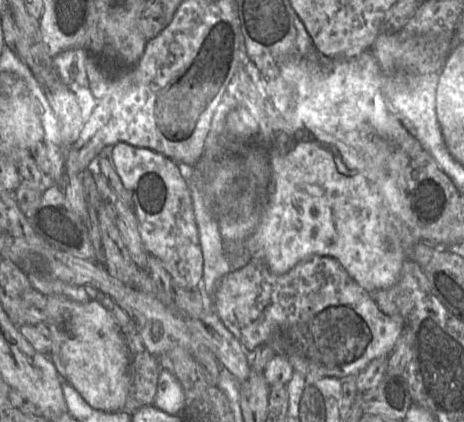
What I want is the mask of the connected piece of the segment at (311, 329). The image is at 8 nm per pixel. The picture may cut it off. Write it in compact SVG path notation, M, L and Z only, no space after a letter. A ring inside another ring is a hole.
M310 256L300 261L290 271L285 274L274 274L260 260L251 260L246 266L238 270L231 271L222 280L213 295L213 309L228 328L228 330L241 342L245 350L250 353L262 347L271 348L276 356L287 358L292 364L295 372L309 373L321 377L334 377L341 380L353 378L366 369L374 360L391 354L401 336L402 326L399 319L384 314L375 298L374 294L362 288L345 270L345 268L332 257Z

